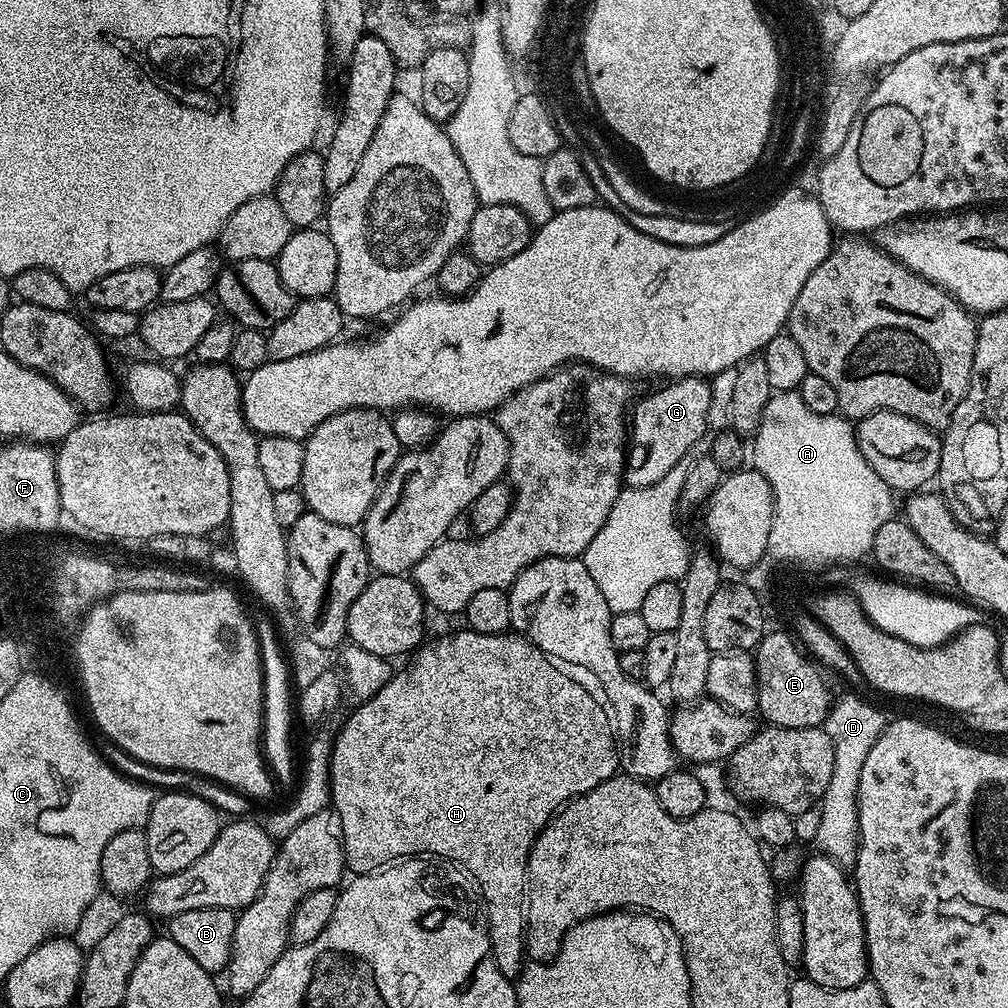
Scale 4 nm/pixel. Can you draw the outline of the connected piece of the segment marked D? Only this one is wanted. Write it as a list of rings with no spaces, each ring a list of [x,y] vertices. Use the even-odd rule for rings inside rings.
[[[844,696],[828,709],[822,727],[830,734],[830,742],[834,742],[834,774],[830,774],[830,786],[826,786],[826,794],[818,805],[821,816],[816,840],[823,855],[841,865],[852,866],[858,847],[858,778],[862,778],[862,762],[866,762],[866,754],[870,754],[870,746],[874,746],[884,732],[886,719],[874,705],[856,696]]]

